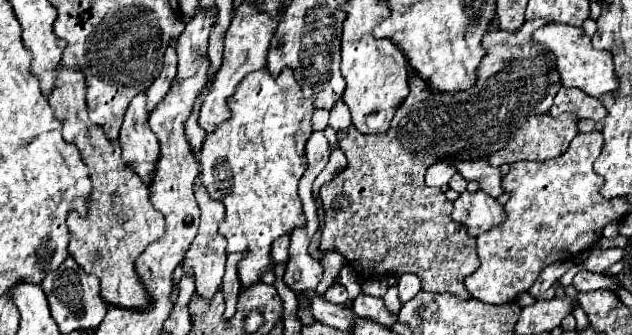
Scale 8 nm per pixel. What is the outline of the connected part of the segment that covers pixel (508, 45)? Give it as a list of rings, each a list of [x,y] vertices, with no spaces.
[[[526,21],[516,33],[500,31],[496,29],[496,25],[490,25],[490,31],[482,39],[486,57],[478,67],[478,83],[464,93],[432,93],[428,85],[418,75],[414,75],[410,79],[410,95],[398,107],[392,119],[392,127],[386,135],[362,135],[360,131],[356,131],[356,127],[338,131],[338,145],[348,157],[348,167],[320,189],[326,213],[326,225],[320,245],[322,251],[338,251],[344,257],[346,265],[354,267],[360,277],[414,273],[420,277],[424,291],[448,291],[462,299],[470,297],[464,287],[464,277],[474,273],[480,265],[480,259],[476,255],[476,239],[468,237],[464,225],[450,219],[452,203],[440,188],[426,187],[424,173],[438,161],[480,157],[490,159],[490,155],[502,149],[512,131],[516,131],[530,115],[546,113],[552,107],[552,101],[562,87],[560,73],[556,71],[552,51],[544,51],[544,47],[532,41],[532,31],[548,23],[552,21]]]

